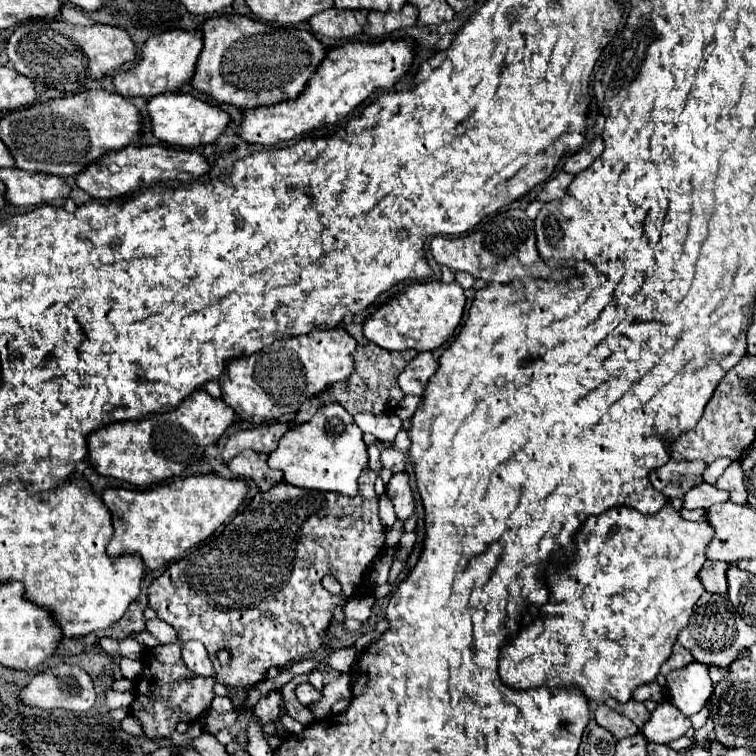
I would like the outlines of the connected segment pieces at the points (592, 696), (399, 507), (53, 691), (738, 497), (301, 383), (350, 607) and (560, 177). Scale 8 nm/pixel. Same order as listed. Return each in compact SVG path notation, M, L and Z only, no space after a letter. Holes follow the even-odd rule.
M665 504L657 514L653 516L645 516L629 506L615 506L599 516L589 516L581 528L581 532L577 532L577 554L571 558L571 562L567 566L561 566L561 568L549 568L549 574L547 574L547 586L551 590L551 596L549 596L549 602L545 606L541 606L541 614L537 620L533 620L529 626L523 626L517 634L517 638L513 638L505 650L501 652L501 658L499 658L499 676L501 680L511 686L511 688L537 688L537 686L549 686L549 688L555 688L555 686L571 686L571 684L577 684L581 686L581 690L587 694L589 700L595 700L595 702L605 702L607 698L615 698L619 702L627 702L631 698L631 692L641 686L641 684L647 684L647 682L653 682L655 676L659 674L661 670L661 664L671 656L671 648L677 640L677 634L687 626L691 614L693 614L693 606L695 602L699 600L699 596L705 592L701 580L699 580L699 572L703 568L703 562L707 560L705 556L705 546L713 540L713 526L709 522L687 522L681 518L681 514L671 506L671 504ZM617 526L617 534L609 534L609 530Z
M405 472L391 476L387 484L387 496L393 502L397 520L407 520L413 514L415 498L413 498L413 490L409 486L409 478Z
M63 664L57 670L45 670L33 676L33 680L21 690L21 700L27 706L39 706L39 708L63 708L71 712L85 712L95 704L95 690L91 676L79 668Z
M733 462L723 476L717 480L715 484L721 490L729 490L731 492L731 502L735 504L747 504L747 486L743 482L743 468L741 462Z
M313 328L303 336L281 338L271 346L265 346L261 352L231 360L219 378L223 388L221 398L239 418L255 424L277 420L285 414L295 414L305 400L321 394L335 382L347 380L353 374L355 348L355 338L343 328Z
M365 594L365 596L357 596L357 598L347 600L345 606L343 606L345 620L353 618L353 620L359 620L359 622L367 622L369 612L371 612L371 606L373 606L371 594Z
M559 172L555 178L545 182L541 192L537 194L537 200L539 202L549 202L549 200L555 200L555 198L563 198L571 180L573 180L573 176L569 176L565 172Z

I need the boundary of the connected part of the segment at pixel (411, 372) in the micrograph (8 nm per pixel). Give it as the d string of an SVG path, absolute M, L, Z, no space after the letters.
M431 352L417 354L417 358L413 358L413 362L409 362L405 370L399 374L399 386L403 394L421 396L435 370L437 370L437 360L433 358Z

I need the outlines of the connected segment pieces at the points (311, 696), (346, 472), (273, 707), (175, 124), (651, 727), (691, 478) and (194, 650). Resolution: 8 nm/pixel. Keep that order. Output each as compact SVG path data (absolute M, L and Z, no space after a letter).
M309 682L307 684L299 684L297 688L295 688L295 694L297 694L297 698L299 698L299 702L303 704L303 706L307 706L309 702L315 702L317 698L321 698L319 694L319 690L315 690Z
M337 402L323 406L309 422L295 424L281 438L277 450L269 454L269 466L283 470L283 480L309 490L337 492L343 496L357 494L357 478L369 466L363 432L353 416Z
M271 692L269 696L261 698L255 708L253 708L253 714L255 714L255 720L265 728L269 724L273 724L273 720L279 716L279 706L281 706L281 692Z
M165 92L161 96L151 98L147 104L147 112L151 116L153 134L163 142L181 148L197 148L201 144L215 142L231 122L231 116L219 106L181 92Z
M661 702L651 712L651 718L643 726L643 734L649 742L669 744L681 738L691 728L691 720L677 710L671 702Z
M669 460L659 470L653 470L651 484L667 498L683 498L685 490L703 484L703 472L707 464L697 460Z
M187 642L183 650L183 660L189 666L189 670L193 670L195 674L213 676L213 668L207 658L207 650L201 642Z

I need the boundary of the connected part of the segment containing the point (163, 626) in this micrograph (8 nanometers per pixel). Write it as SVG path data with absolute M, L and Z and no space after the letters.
M153 618L153 620L147 620L147 632L151 636L155 636L161 644L169 644L169 642L175 642L177 638L177 632L163 620L159 618Z

